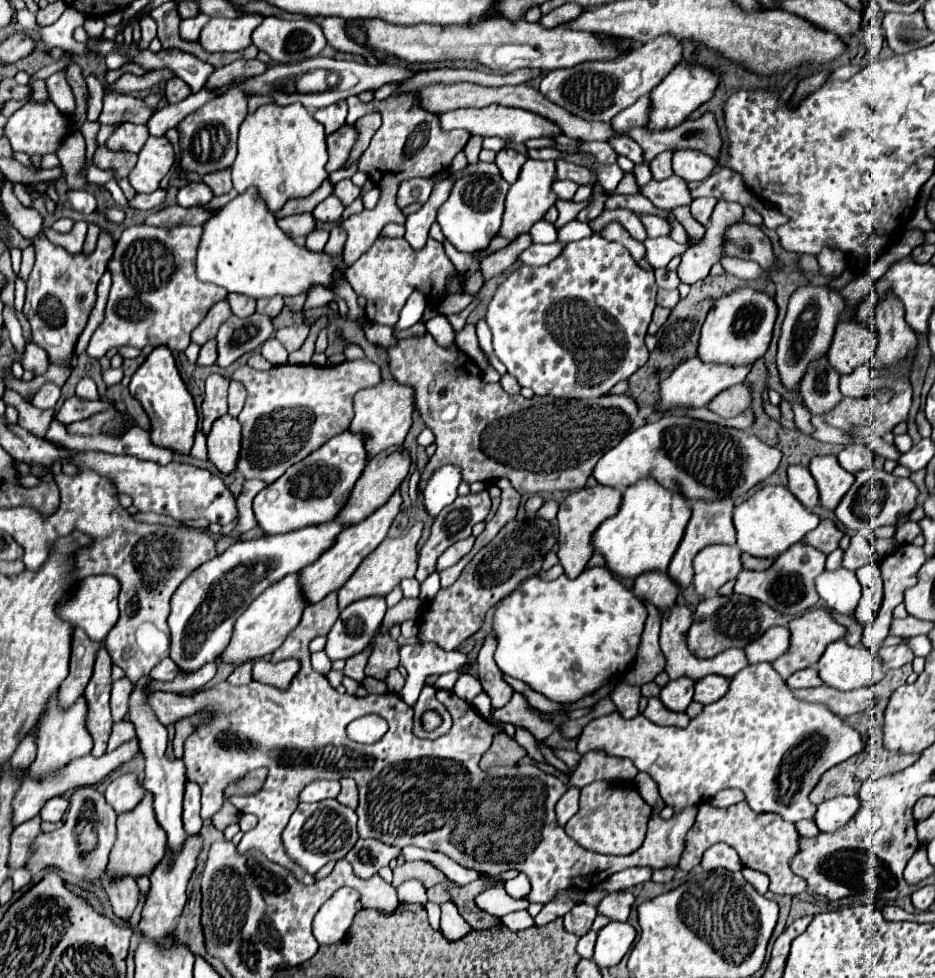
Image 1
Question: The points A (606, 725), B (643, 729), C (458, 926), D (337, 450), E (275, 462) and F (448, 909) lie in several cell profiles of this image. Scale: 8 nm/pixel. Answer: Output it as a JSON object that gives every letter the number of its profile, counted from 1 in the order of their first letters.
{"A":1,"B":1,"C":2,"D":3,"E":4,"F":2}

